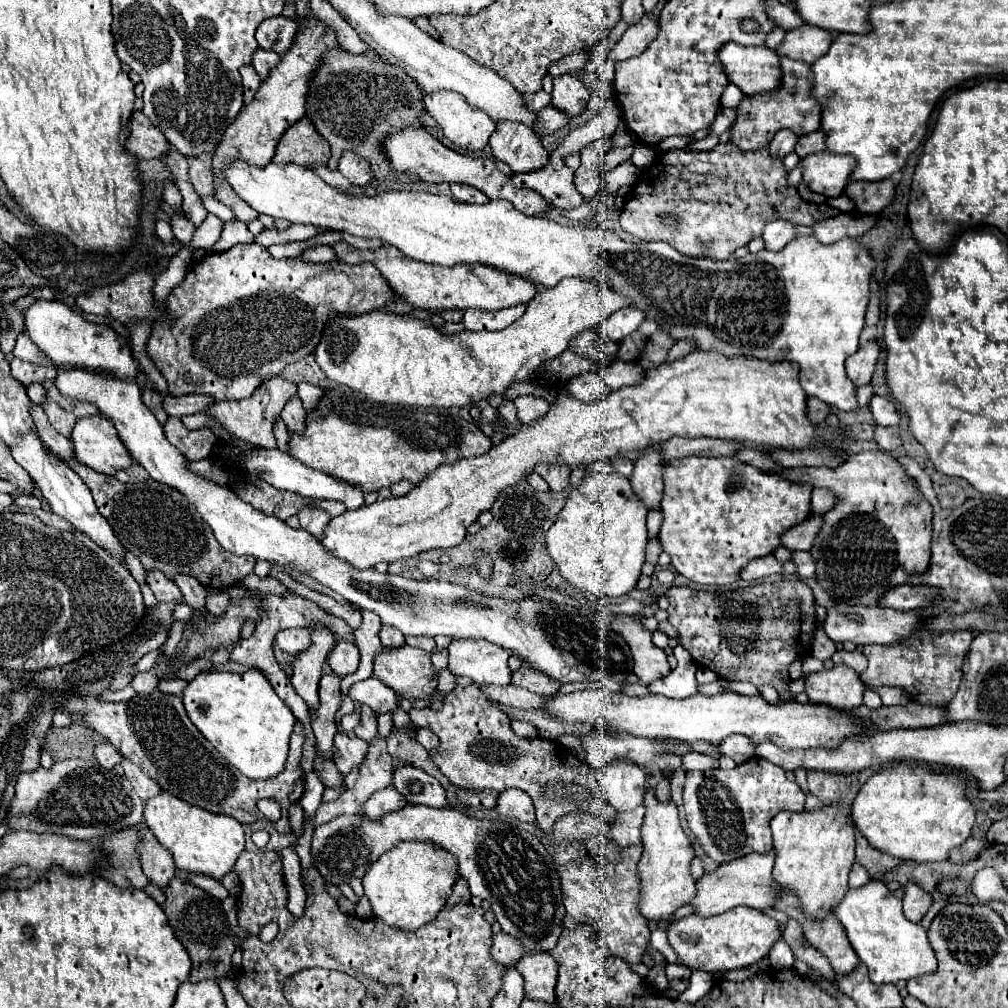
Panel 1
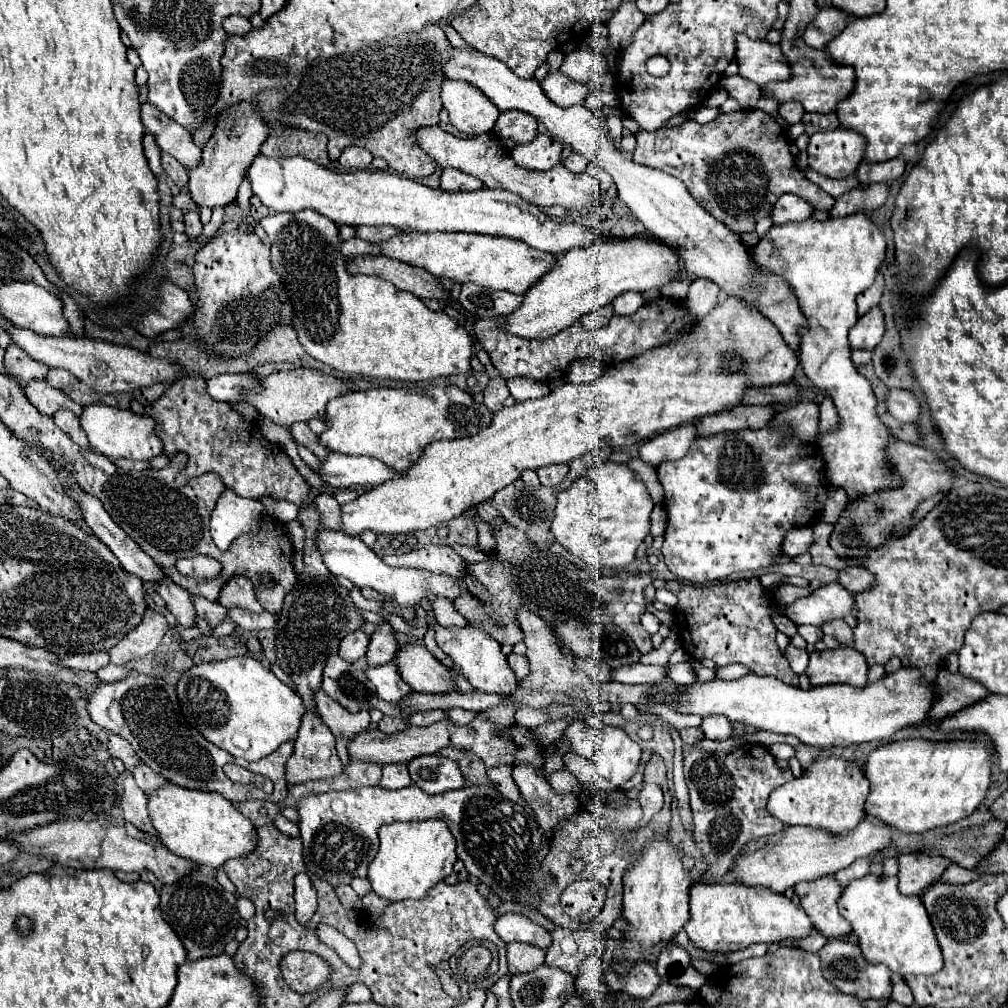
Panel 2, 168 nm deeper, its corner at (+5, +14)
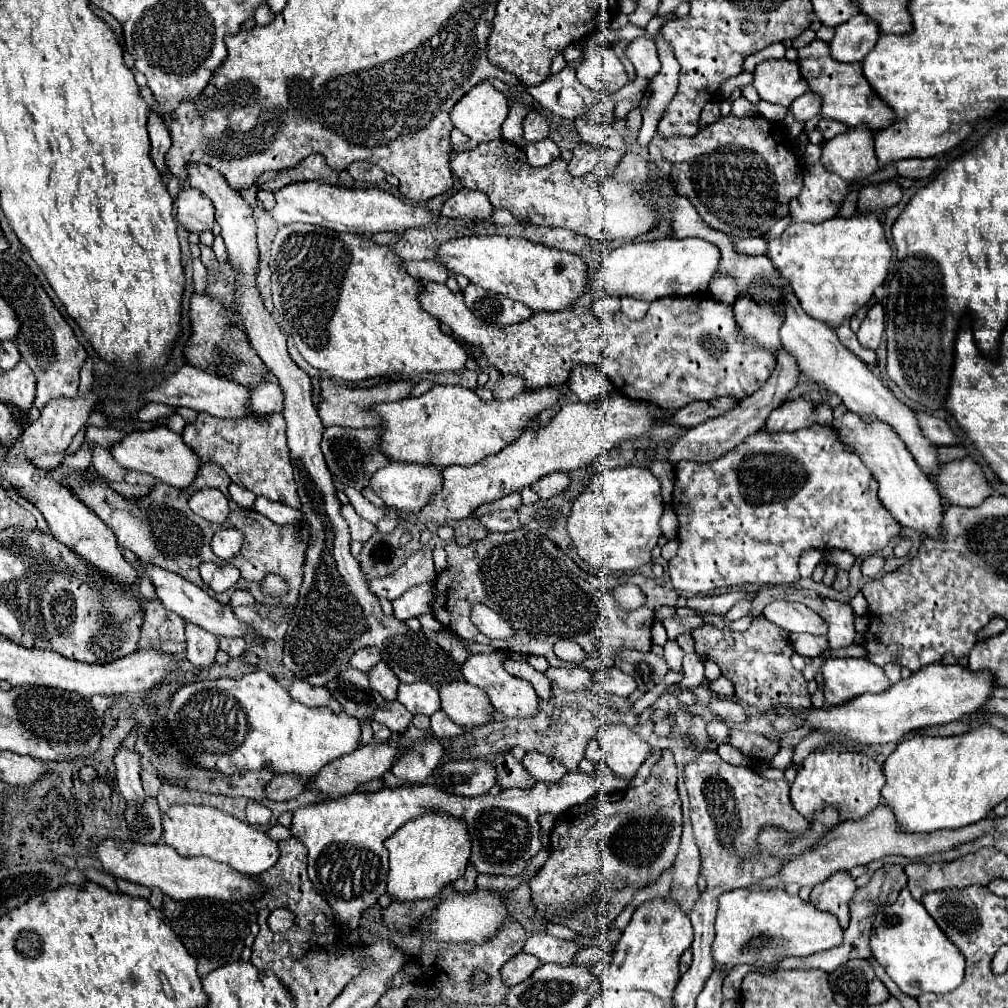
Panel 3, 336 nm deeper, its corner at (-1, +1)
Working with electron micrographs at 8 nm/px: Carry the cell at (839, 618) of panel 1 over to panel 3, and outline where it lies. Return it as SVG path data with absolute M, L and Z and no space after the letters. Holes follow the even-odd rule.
M771 602L765 606L763 616L787 632L827 634L823 618L799 602Z

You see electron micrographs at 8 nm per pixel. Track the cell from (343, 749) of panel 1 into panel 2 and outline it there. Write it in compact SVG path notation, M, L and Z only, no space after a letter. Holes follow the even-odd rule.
M321 691L315 695L315 703L317 703L319 715L323 717L323 721L331 729L331 733L337 739L345 739L345 743L351 743L351 739L355 735L369 729L369 713L367 711L349 713L347 709L337 705L337 701L325 697L325 693L321 693Z

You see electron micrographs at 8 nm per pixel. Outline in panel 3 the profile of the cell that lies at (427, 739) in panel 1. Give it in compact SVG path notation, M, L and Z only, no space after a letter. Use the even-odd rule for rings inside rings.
M439 710L437 714L431 716L431 732L441 740L449 740L449 738L465 734L465 728L457 726L445 712Z

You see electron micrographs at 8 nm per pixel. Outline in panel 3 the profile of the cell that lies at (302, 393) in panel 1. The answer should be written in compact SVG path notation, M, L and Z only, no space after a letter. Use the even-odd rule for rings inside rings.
M327 426L323 432L323 442L321 442L321 450L325 454L325 462L331 470L331 474L343 484L343 486L351 486L357 490L363 490L369 486L371 476L391 464L391 458L387 458L381 450L379 450L379 436L383 434L381 428L361 428L361 430L351 430L351 428L343 428L343 426Z

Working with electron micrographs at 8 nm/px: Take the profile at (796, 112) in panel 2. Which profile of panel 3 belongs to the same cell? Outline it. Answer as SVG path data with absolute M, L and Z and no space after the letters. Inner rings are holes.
M807 92L803 94L801 98L797 98L793 104L791 104L791 112L795 114L797 120L811 120L813 116L817 116L821 110L821 98L819 94L813 94L813 92Z

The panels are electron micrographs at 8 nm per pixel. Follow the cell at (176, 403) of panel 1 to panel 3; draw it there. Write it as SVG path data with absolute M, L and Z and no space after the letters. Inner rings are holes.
M263 382L251 390L251 406L255 412L281 412L283 410L283 388L275 382Z

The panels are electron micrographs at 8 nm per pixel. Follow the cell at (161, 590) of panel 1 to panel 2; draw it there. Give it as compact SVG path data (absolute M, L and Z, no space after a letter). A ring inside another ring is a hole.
M163 579L157 585L157 593L165 599L167 609L177 617L177 623L183 627L193 627L195 625L195 609L191 603L191 595L179 587L171 579Z

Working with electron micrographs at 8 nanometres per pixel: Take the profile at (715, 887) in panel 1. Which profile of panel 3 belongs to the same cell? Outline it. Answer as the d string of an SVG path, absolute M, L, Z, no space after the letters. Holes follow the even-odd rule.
M881 802L875 810L871 810L871 814L867 814L859 820L853 820L853 822L843 822L841 826L837 826L817 846L803 852L795 860L787 862L777 876L781 878L783 884L797 882L799 886L813 888L819 882L825 882L825 878L829 878L831 874L835 874L839 870L849 872L853 866L859 866L859 864L865 866L873 860L879 860L889 854L899 854L899 856L907 856L907 858L923 858L929 854L947 852L961 844L975 842L977 838L985 836L991 828L993 828L993 818L983 818L983 822L975 822L975 826L963 826L959 830L937 830L935 834L911 834L911 832L899 830L899 824L897 824L897 818L895 818L891 806Z

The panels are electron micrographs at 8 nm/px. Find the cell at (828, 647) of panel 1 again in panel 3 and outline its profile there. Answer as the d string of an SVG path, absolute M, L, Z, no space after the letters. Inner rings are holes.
M789 634L789 640L795 648L797 654L805 656L805 658L815 658L821 656L827 648L827 636L817 636L817 634Z

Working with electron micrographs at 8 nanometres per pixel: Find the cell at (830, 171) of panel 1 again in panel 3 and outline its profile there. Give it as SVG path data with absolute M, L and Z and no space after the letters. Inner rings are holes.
M859 124L849 132L823 142L821 162L827 170L849 182L871 176L879 170L879 162L873 152L873 132L865 124Z

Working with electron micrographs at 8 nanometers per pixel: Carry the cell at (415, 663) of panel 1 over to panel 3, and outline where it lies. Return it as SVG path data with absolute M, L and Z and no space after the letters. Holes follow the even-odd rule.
M447 682L439 686L441 710L459 726L477 728L493 722L495 708L487 694L469 682Z

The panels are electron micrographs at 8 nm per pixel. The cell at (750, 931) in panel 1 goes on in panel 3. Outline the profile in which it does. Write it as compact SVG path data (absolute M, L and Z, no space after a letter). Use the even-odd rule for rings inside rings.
M749 884L745 888L737 888L723 894L719 898L715 932L717 936L713 942L713 958L717 964L729 966L729 968L737 964L749 964L761 970L769 970L777 966L783 958L813 956L817 952L829 950L843 942L843 928L839 926L839 920L833 914L817 910L811 902L805 902L799 896L789 896L783 888L769 888L763 884Z

